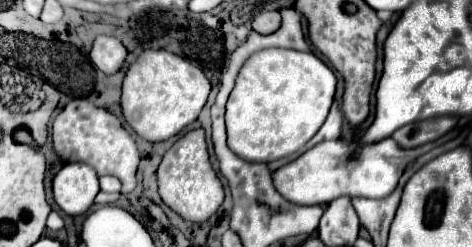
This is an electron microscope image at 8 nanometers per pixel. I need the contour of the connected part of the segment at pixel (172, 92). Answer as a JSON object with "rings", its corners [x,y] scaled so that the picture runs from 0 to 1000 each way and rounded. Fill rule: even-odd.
{"rings":[[[314,198],[267,287],[267,312],[263,312],[263,336],[258,336],[254,425],[258,425],[258,466],[263,466],[267,498],[301,563],[335,579],[335,571],[352,571],[352,563],[377,547],[394,506],[411,498],[419,457],[424,457],[424,441],[432,433],[432,417],[441,401],[441,377],[445,377],[445,336],[432,312],[428,279],[419,279],[403,247],[394,247],[394,239],[386,239],[386,231],[369,223],[369,215],[356,215],[347,198],[331,198],[331,206]]]}

